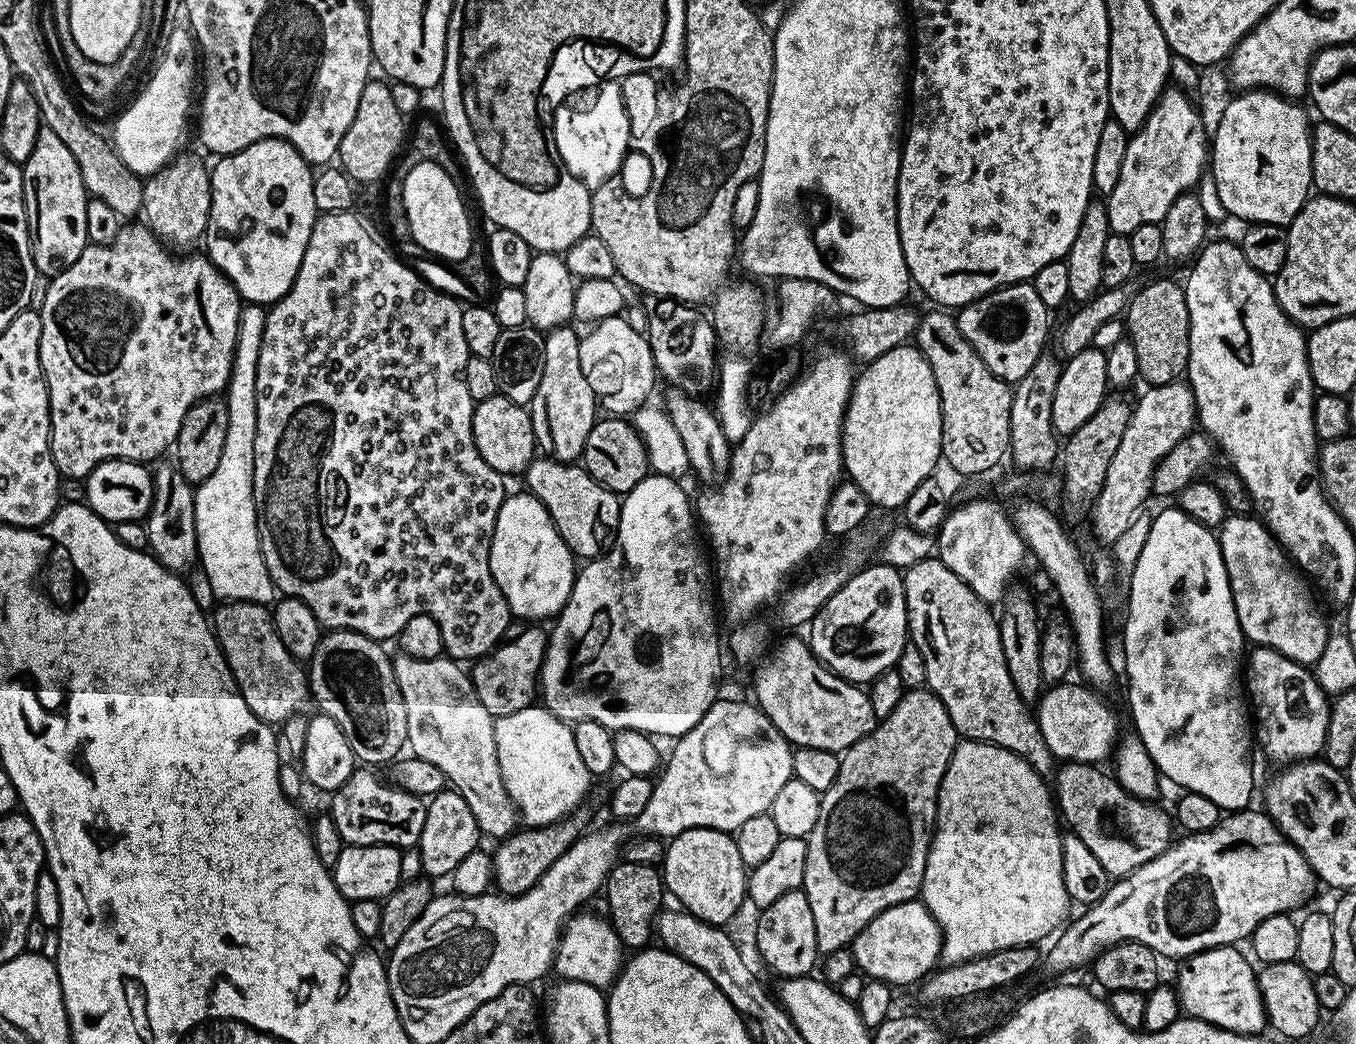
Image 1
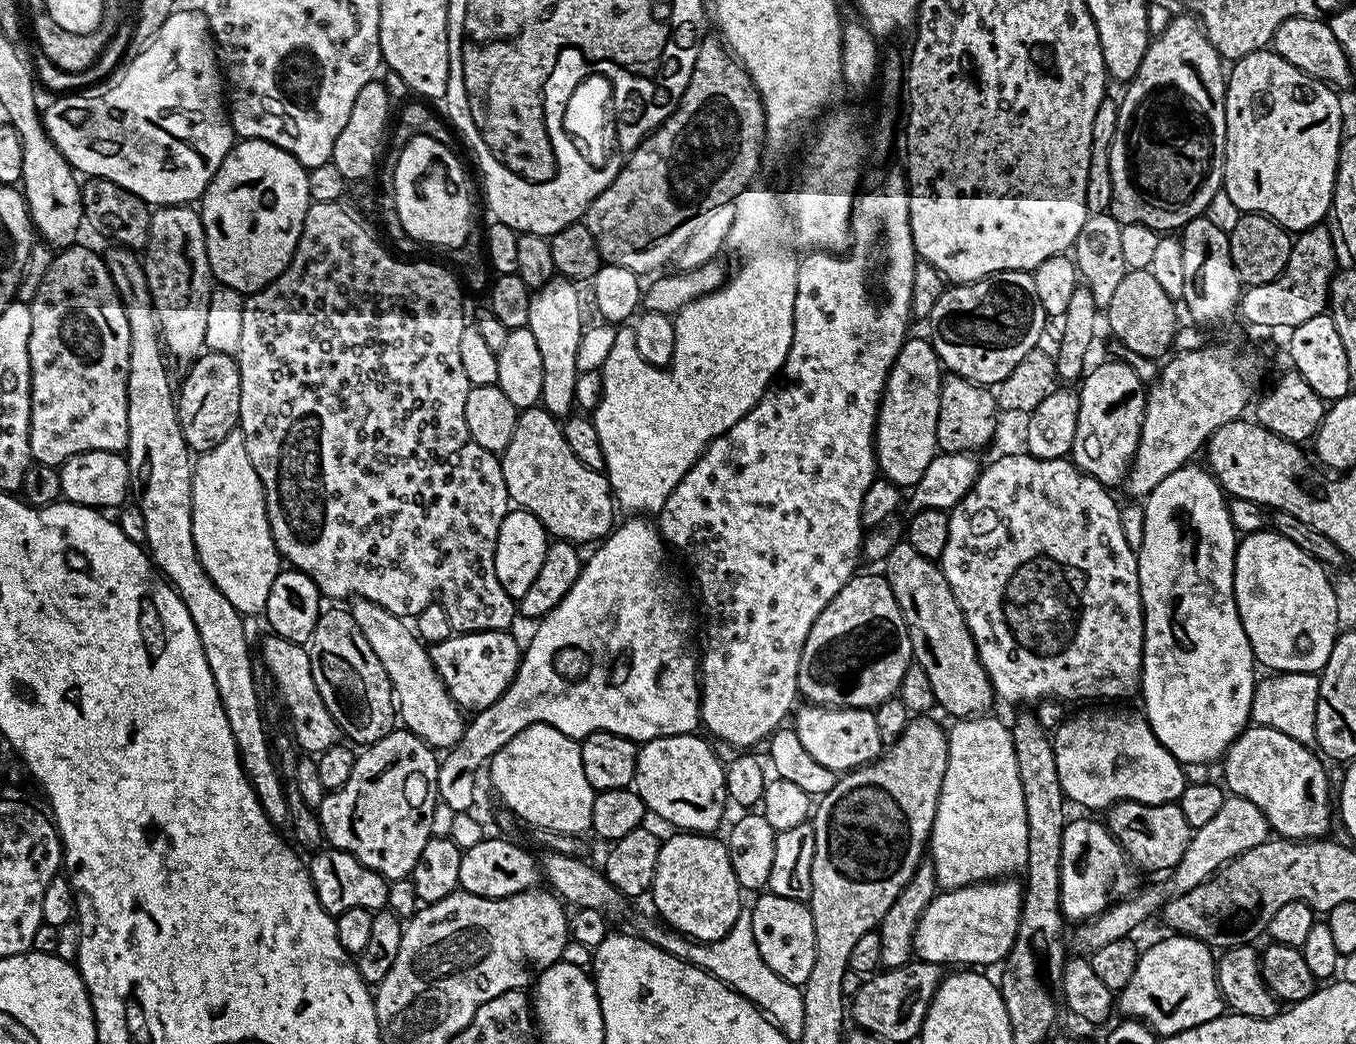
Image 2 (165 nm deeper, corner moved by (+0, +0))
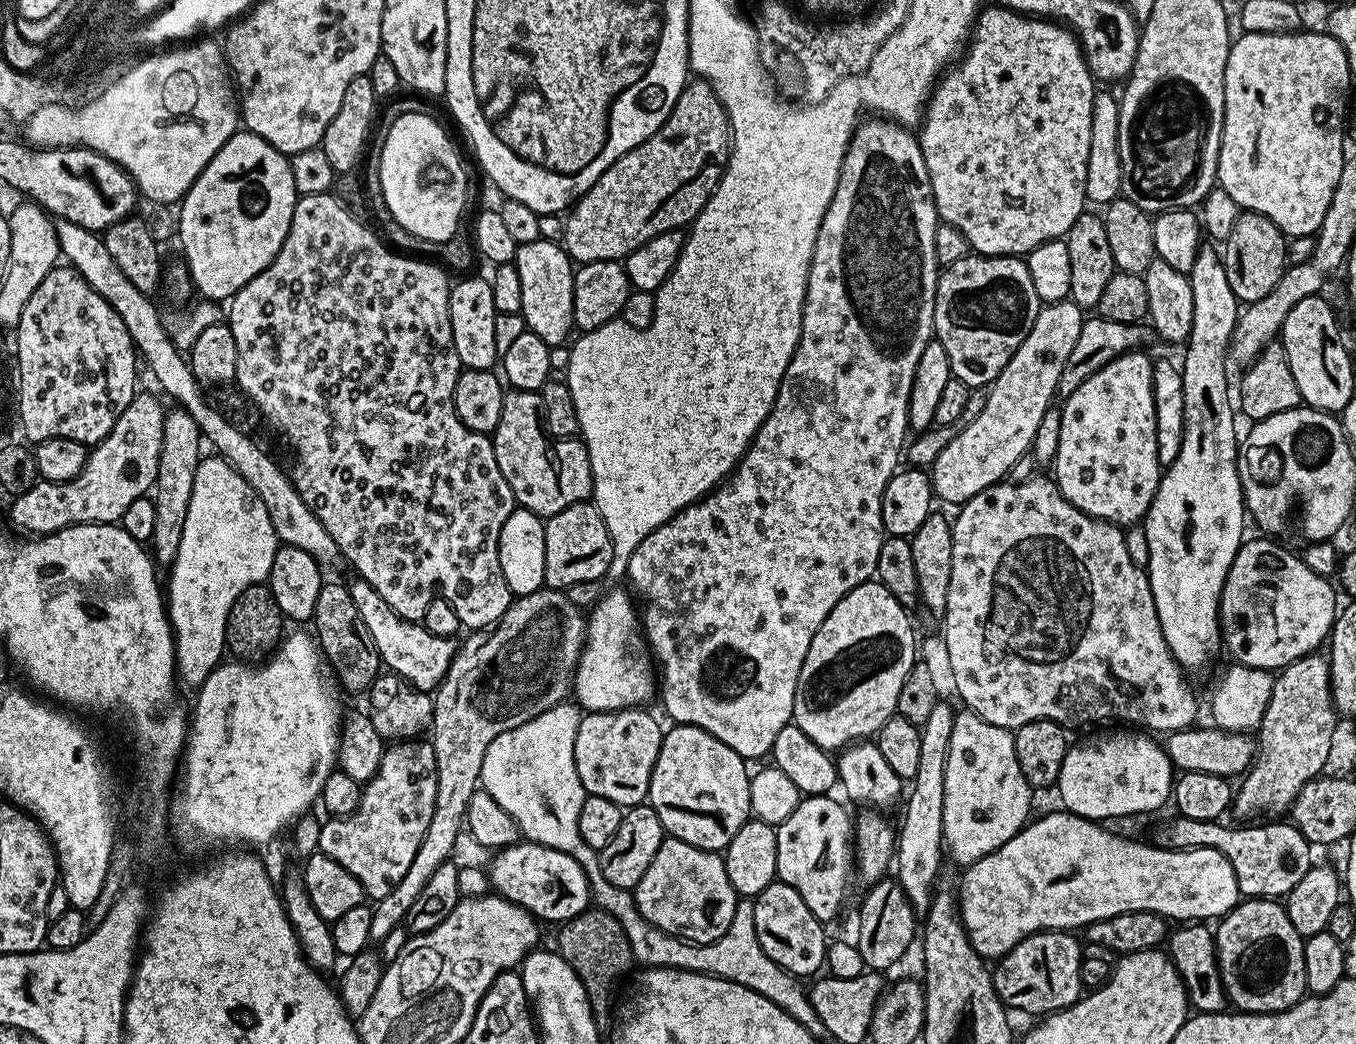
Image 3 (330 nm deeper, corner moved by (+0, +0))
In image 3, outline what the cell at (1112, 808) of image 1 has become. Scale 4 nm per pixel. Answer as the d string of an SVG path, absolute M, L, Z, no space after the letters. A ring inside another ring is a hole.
M1182 815L1172 825L1164 824L1156 832L1155 843L1177 850L1213 848L1234 866L1240 895L1244 898L1284 898L1314 867L1313 845L1291 822L1285 824L1252 824L1249 828L1227 828L1224 822L1195 820Z

